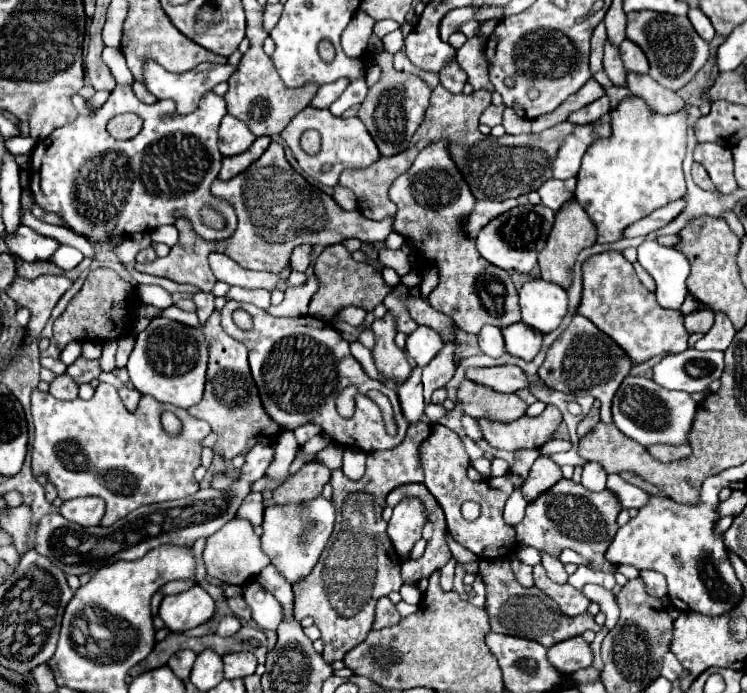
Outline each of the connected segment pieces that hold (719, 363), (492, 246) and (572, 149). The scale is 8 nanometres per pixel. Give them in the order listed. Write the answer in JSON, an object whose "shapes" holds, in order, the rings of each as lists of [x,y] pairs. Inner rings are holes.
{"shapes":[[[[686,349],[678,355],[666,355],[654,365],[654,381],[664,389],[704,391],[712,381],[720,379],[724,369],[724,353]]],[[[520,205],[516,209],[510,209],[498,217],[494,217],[476,237],[476,249],[478,253],[492,265],[506,269],[506,271],[518,271],[518,273],[530,273],[530,269],[536,265],[536,257],[540,249],[544,247],[544,241],[552,229],[554,211],[544,205]]],[[[610,113],[602,115],[594,123],[586,125],[576,125],[574,131],[564,139],[562,147],[558,149],[558,155],[554,159],[554,177],[556,179],[570,179],[576,177],[580,171],[580,161],[586,149],[596,141],[596,139],[606,139],[610,137]]]]}

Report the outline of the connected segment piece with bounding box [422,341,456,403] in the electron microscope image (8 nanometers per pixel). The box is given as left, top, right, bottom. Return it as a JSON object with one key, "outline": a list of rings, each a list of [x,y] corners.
{"outline":[[[454,341],[452,343],[444,343],[444,347],[440,349],[440,353],[424,367],[424,375],[422,375],[422,383],[424,383],[424,399],[426,403],[430,401],[430,395],[444,387],[454,371],[456,371],[456,365],[454,365]]]}

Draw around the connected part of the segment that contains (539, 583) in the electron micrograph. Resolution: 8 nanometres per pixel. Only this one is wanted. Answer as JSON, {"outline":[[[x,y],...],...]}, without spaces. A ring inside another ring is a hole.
{"outline":[[[542,565],[534,567],[534,587],[542,589],[548,597],[552,597],[558,603],[560,611],[564,615],[568,615],[568,617],[576,617],[576,615],[584,613],[588,609],[588,605],[590,605],[590,601],[584,597],[584,593],[574,589],[572,585],[552,583]]]}

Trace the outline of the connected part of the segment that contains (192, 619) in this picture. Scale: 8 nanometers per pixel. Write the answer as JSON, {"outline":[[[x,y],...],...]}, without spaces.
{"outline":[[[196,585],[190,591],[166,595],[158,615],[170,631],[186,631],[206,623],[214,615],[214,599]]]}

